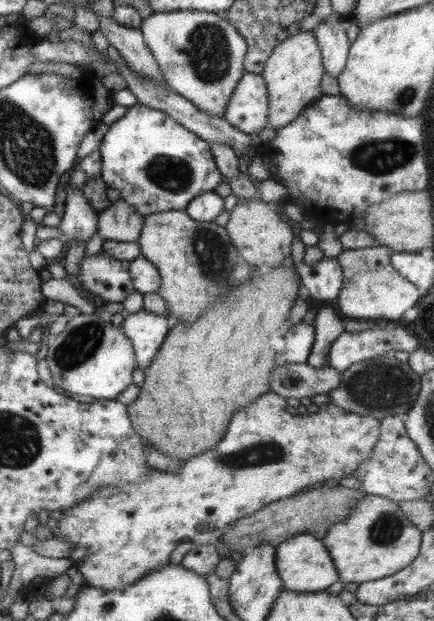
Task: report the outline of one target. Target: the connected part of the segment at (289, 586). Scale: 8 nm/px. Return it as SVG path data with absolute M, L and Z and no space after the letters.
M299 534L279 544L276 547L275 565L283 582L283 589L292 592L319 592L340 581L337 567L322 539L309 534Z

